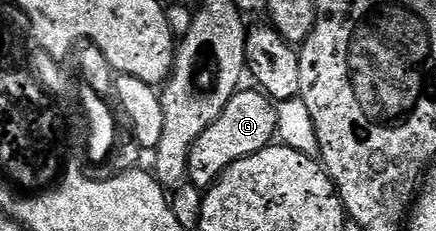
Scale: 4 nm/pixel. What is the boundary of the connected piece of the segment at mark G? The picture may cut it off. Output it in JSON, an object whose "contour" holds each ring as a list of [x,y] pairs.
{"contour":[[[256,87],[247,88],[234,94],[223,114],[207,126],[191,148],[187,180],[200,190],[208,190],[235,162],[274,143],[277,136],[277,104]]]}

